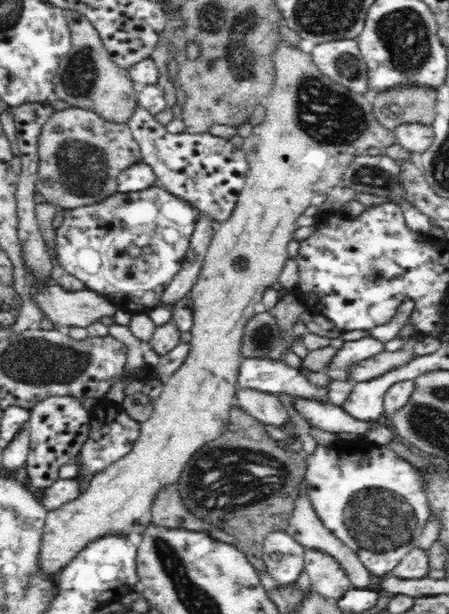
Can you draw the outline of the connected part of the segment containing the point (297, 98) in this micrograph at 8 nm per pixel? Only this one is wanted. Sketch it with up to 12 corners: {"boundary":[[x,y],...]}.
{"boundary":[[282,40],[188,357],[132,452],[47,513],[40,573],[143,535],[237,405],[245,325],[296,219],[397,143]]}

